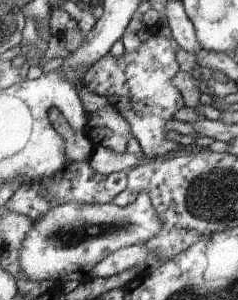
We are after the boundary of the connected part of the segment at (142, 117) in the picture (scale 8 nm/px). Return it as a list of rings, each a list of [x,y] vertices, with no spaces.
[[[158,33],[150,34],[134,52],[121,56],[105,55],[96,63],[82,83],[93,93],[103,95],[130,123],[133,135],[139,139],[147,159],[168,156],[177,149],[177,142],[166,139],[166,122],[174,119],[174,114],[184,107],[182,93],[172,79],[180,71],[176,61],[176,51],[181,47],[177,41]]]

